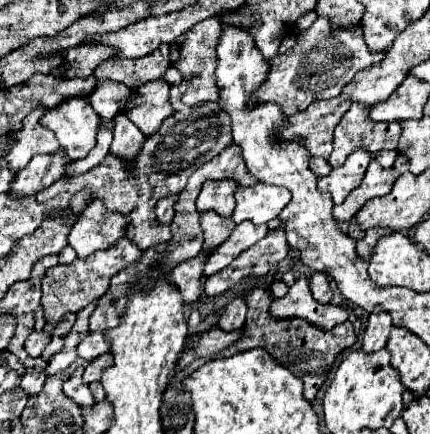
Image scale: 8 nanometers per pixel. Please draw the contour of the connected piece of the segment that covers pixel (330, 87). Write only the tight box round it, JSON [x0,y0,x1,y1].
[253,18,385,116]

